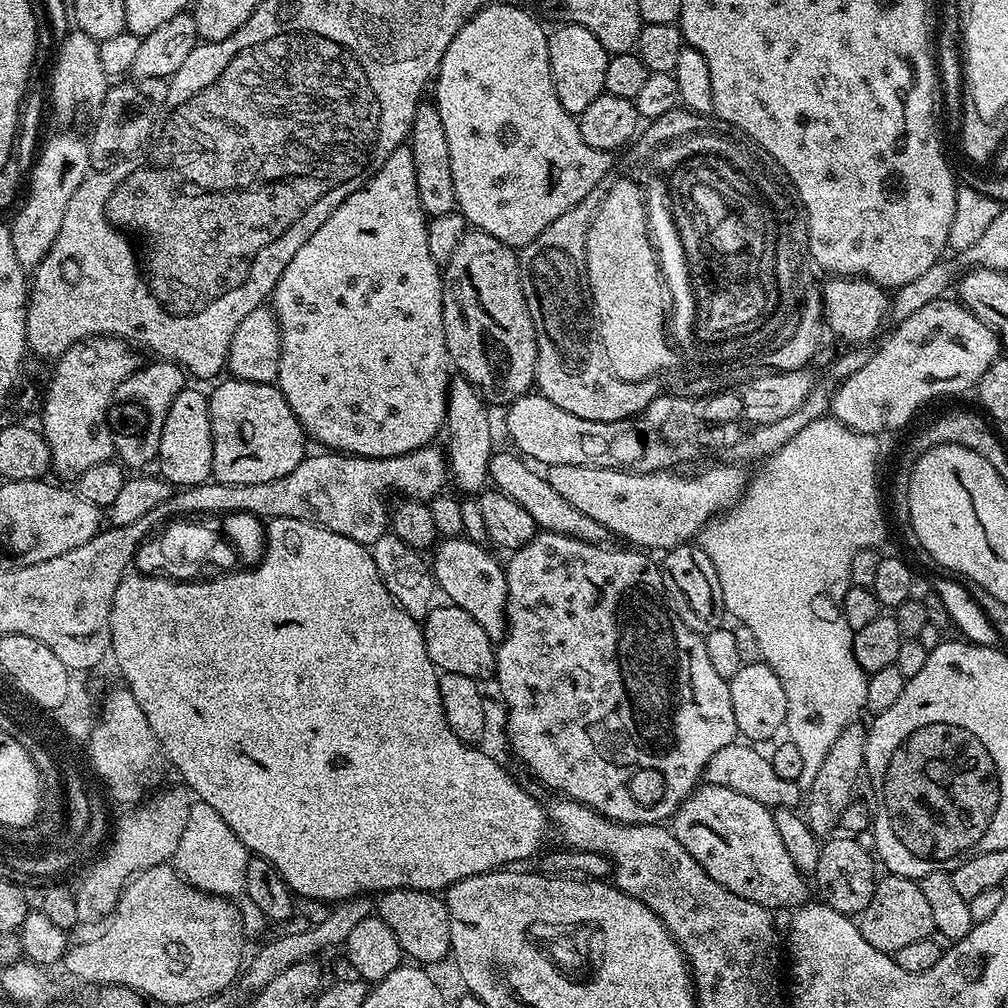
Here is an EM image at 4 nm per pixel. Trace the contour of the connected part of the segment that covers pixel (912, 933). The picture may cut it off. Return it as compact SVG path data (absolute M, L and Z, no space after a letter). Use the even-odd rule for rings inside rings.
M891 874L881 875L877 879L874 898L870 898L866 910L858 914L858 923L862 938L866 938L866 942L870 942L874 950L889 954L894 954L902 950L902 946L919 942L921 938L932 936L936 932L934 917L926 897L922 895L919 883L905 876Z

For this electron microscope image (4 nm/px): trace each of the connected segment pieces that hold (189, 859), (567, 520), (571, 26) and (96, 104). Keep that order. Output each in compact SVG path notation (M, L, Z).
M197 799L190 810L189 822L186 830L182 833L182 840L178 843L177 852L174 857L174 867L189 884L204 892L214 893L216 896L227 896L229 898L243 897L245 895L246 870L250 853L248 848L226 826L222 814L214 810L206 801Z
M512 450L507 451L493 451L492 461L488 464L488 479L494 485L495 491L514 498L514 502L518 502L522 510L527 510L530 518L534 518L537 529L566 534L570 538L578 538L591 544L599 544L609 539L610 533L607 529L594 522L594 518L582 514L582 510L574 510L574 506L570 506L570 502L566 502L566 498L562 498L562 494L558 494L554 486L550 486L547 475L540 473L539 476L535 472L537 469L526 463L525 457Z
M564 22L561 25L561 28L556 33L553 31L548 38L550 70L554 78L554 90L558 90L558 102L562 102L562 110L566 110L572 116L579 117L580 112L586 110L586 106L590 106L590 102L594 102L594 98L598 98L604 93L606 66L610 54L604 49L602 42L598 42L598 38L594 38L594 34L590 34L590 30L586 30L586 26L571 22Z
M72 30L72 33L69 34L68 37L65 38L64 41L59 41L58 47L54 52L54 63L50 69L50 77L52 76L52 96L50 92L50 108L56 111L56 116L60 120L76 120L79 118L83 112L89 112L89 114L95 114L99 112L102 105L104 105L104 99L106 98L106 94L108 93L108 89L110 87L110 77L108 75L107 70L102 66L102 58L100 57L100 46L99 43L90 36L90 34L86 34L85 32L79 30Z

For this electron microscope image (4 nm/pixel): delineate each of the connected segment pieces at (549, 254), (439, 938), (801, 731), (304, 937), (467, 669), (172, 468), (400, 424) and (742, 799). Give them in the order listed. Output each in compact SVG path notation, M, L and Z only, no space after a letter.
M595 195L587 196L582 202L578 202L578 206L574 206L570 210L566 210L566 214L562 214L562 218L554 218L554 222L550 222L550 226L546 226L546 230L542 230L542 234L538 234L538 238L534 238L534 242L530 242L519 253L518 259L520 264L526 264L538 284L538 288L542 290L542 298L544 298L544 314L546 314L546 324L548 324L548 330L552 334L556 334L556 344L558 348L562 350L558 362L562 360L562 364L552 366L552 374L550 372L542 372L542 378L536 378L535 387L538 389L539 395L550 398L550 402L554 402L554 406L558 406L562 410L570 410L570 414L578 414L578 418L590 418L594 422L618 422L619 420L625 420L631 416L637 416L642 410L646 410L646 406L650 406L650 402L654 402L657 396L661 395L662 384L659 379L653 378L651 380L643 380L642 382L626 382L622 378L618 378L618 374L614 374L614 370L610 370L610 362L606 358L606 350L602 346L600 341L600 329L596 327L594 319L593 309L590 307L590 293L588 291L588 267L586 266L586 238L588 237L588 227L590 222L594 218L596 213L596 206L598 200Z
M392 888L378 900L380 920L394 930L401 953L420 966L436 964L444 959L447 961L452 951L447 905L438 897L436 892L425 892L422 888Z
M825 418L818 422L810 422L810 426L806 426L806 430L794 434L794 438L790 438L790 442L786 442L786 446L782 446L782 450L778 450L773 456L767 458L765 467L757 474L756 477L747 481L746 487L739 500L732 505L731 508L721 511L719 515L708 521L698 533L698 546L701 550L708 555L710 562L714 562L714 570L718 570L718 582L722 582L722 598L724 599L724 611L729 617L733 616L734 621L739 622L741 625L750 628L751 633L758 640L758 650L760 651L760 660L768 664L773 670L774 674L778 674L778 678L782 682L782 690L786 690L786 710L788 711L788 719L786 721L786 736L787 739L794 742L794 746L798 746L798 755L802 757L802 774L800 775L799 783L807 786L811 784L814 774L820 769L820 763L826 758L826 754L830 750L830 746L834 746L834 738L838 738L838 734L842 734L842 730L847 724L853 723L857 719L856 716L859 712L865 711L864 703L866 702L866 686L868 685L869 673L864 672L859 666L852 653L852 638L853 630L846 622L843 611L838 610L838 605L843 601L844 596L848 593L850 587L850 562L852 555L858 550L866 550L867 548L876 548L884 540L884 508L880 505L880 488L876 485L876 440L875 435L867 432L855 432L854 429L848 428L835 418Z
M365 894L363 896L352 896L348 900L339 901L331 908L333 909L316 926L306 931L302 930L280 936L264 945L255 954L253 959L252 957L249 959L245 970L239 977L238 986L240 984L241 988L248 992L247 994L254 994L265 988L269 982L273 981L287 967L296 965L298 961L311 959L318 955L316 953L326 948L345 945L351 930L354 930L354 927L358 926L359 922L364 921L366 917L373 915L376 902L371 895Z
M447 602L441 605L441 608L433 607L422 620L426 654L430 654L432 665L441 673L466 674L466 678L477 682L484 682L487 676L489 679L496 670L493 640L482 626L478 626L478 622L474 622L474 618L470 618L470 614L466 614L466 610Z
M192 386L181 390L166 414L160 439L159 464L159 475L173 486L207 484L212 476L212 427L208 396Z
M402 146L386 158L386 162L370 177L350 198L314 230L310 242L306 242L294 254L290 266L282 270L282 278L276 283L270 297L271 307L276 313L276 321L280 323L280 369L278 370L278 387L286 398L290 410L298 418L309 437L312 436L325 449L342 452L349 456L365 456L366 458L390 458L413 452L419 448L427 448L432 440L445 427L448 419L448 382L450 379L450 361L444 319L442 318L442 302L444 301L444 281L442 268L430 258L430 246L426 243L428 220L422 210L422 202L418 200L418 182L414 178L414 158L411 147Z
M704 782L680 803L676 815L671 817L670 831L703 866L706 874L710 874L714 882L726 886L726 890L769 910L784 908L787 904L799 906L809 899L810 884L804 881L807 879L794 866L786 846L782 846L782 834L778 834L778 826L774 826L772 813L773 809L762 806L762 802L754 802L754 798L746 798L746 794Z

